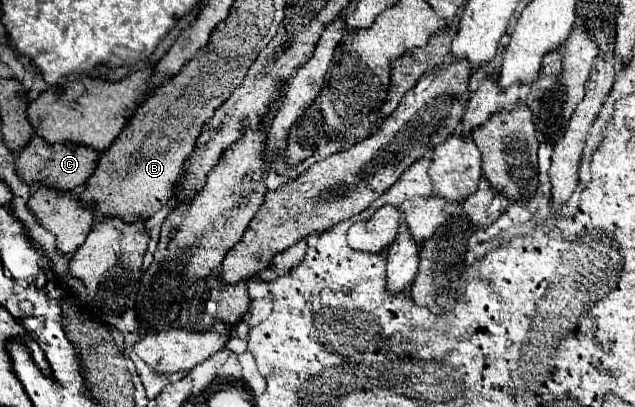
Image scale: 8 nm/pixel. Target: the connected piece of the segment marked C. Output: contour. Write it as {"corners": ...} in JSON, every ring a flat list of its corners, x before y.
{"corners":[[32,136,32,140,26,144,26,148,22,148,18,154,18,174,22,174,22,178,26,178,26,182,34,182,34,184,50,182,50,184,62,186,62,190,76,190,96,170,100,156,102,156,102,152,98,152,90,146,84,146,84,144,74,144,74,142,48,144,40,136]]}

